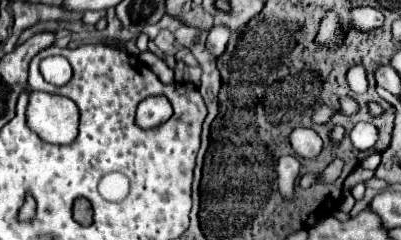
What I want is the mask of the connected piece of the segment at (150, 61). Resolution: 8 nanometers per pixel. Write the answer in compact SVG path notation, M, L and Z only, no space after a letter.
M153 52L141 54L139 58L141 58L141 60L159 76L159 80L161 80L163 84L173 84L173 70L171 70L161 58L157 58Z

